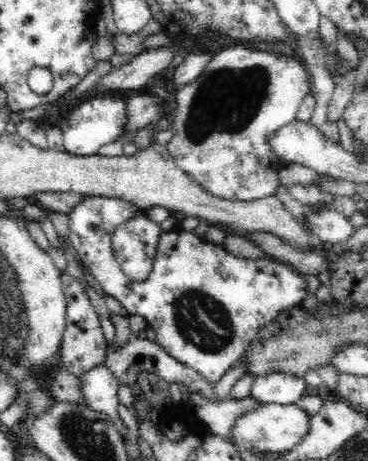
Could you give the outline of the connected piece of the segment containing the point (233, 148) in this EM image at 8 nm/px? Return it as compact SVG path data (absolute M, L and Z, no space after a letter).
M233 43L217 52L204 71L184 88L175 92L177 106L170 126L174 135L165 144L175 164L193 177L210 195L239 202L273 196L280 185L280 168L286 164L268 143L270 136L282 126L296 120L303 98L311 93L311 82L299 57Z

